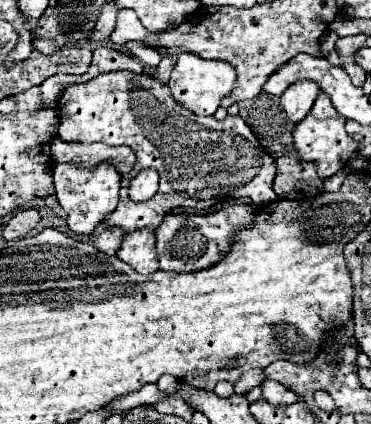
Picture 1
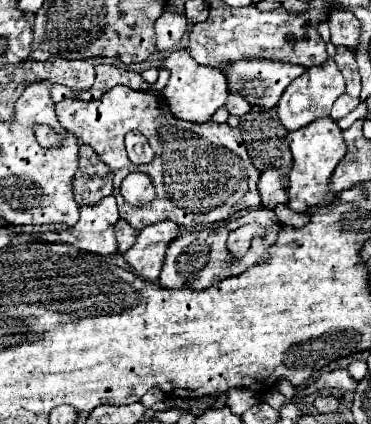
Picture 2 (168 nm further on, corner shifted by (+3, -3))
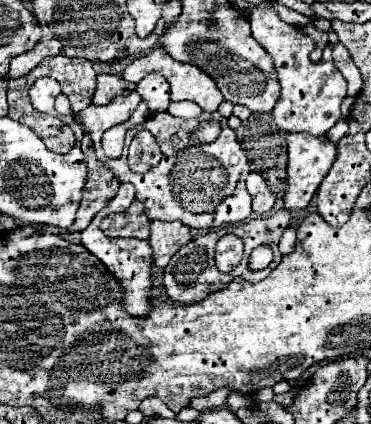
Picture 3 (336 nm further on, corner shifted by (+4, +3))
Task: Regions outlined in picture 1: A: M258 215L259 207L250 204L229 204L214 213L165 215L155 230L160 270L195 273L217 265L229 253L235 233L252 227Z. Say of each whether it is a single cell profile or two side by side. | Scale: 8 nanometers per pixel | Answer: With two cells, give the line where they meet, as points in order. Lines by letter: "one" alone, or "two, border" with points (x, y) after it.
A: one

